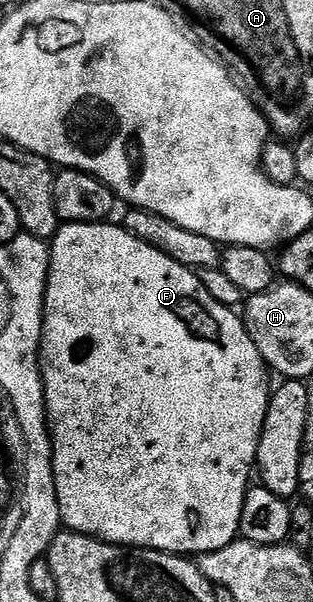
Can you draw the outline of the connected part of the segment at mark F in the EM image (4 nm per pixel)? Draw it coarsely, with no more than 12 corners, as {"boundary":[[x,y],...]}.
{"boundary":[[49,242],[62,525],[240,537],[273,382],[196,271]]}

